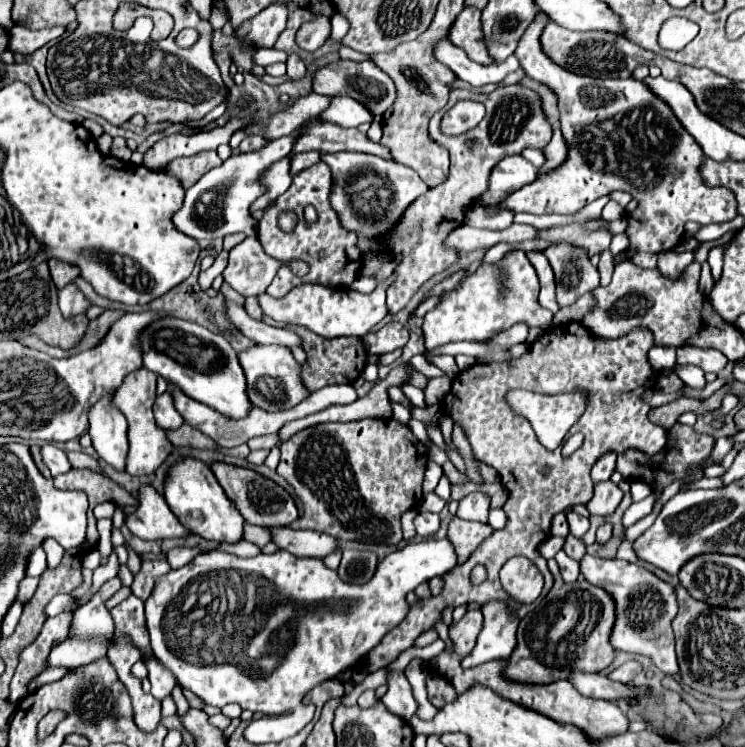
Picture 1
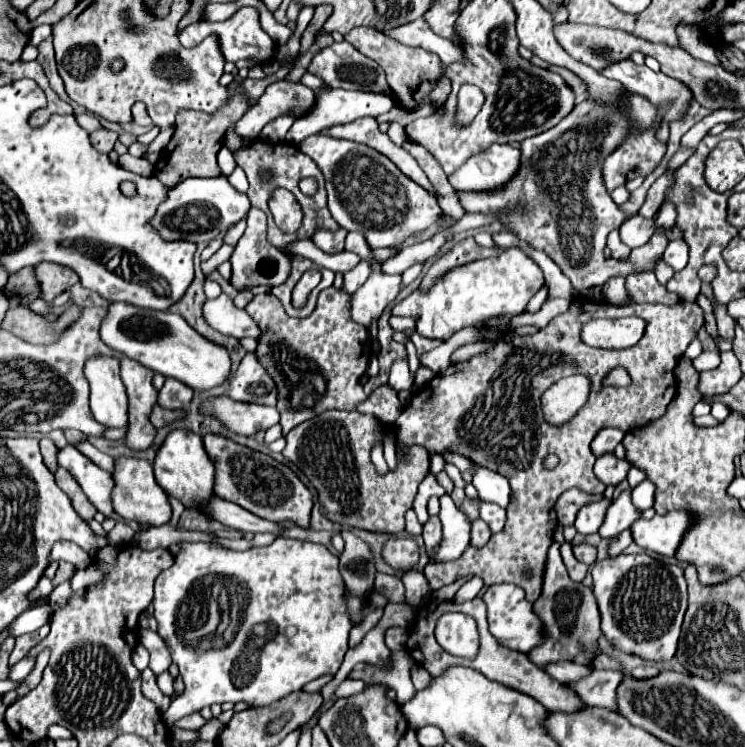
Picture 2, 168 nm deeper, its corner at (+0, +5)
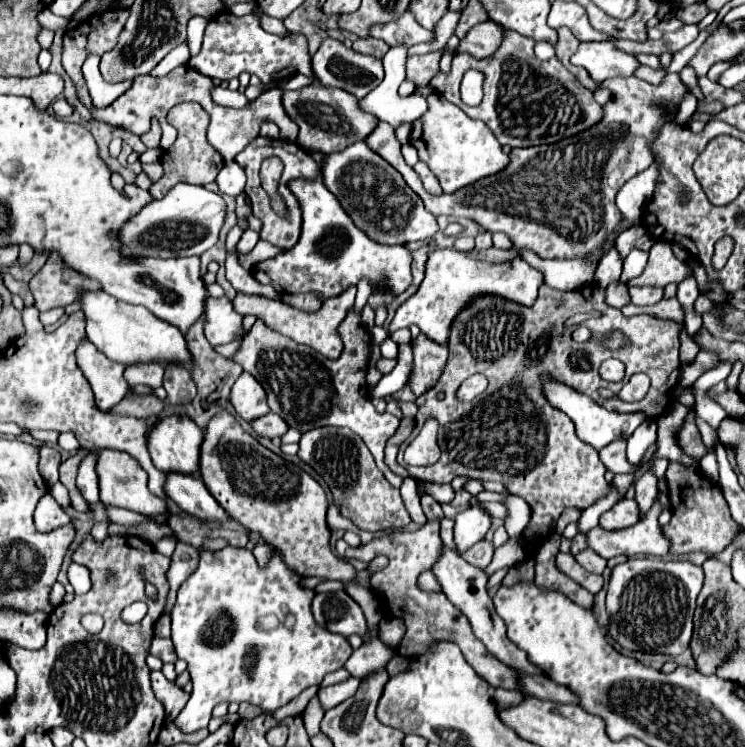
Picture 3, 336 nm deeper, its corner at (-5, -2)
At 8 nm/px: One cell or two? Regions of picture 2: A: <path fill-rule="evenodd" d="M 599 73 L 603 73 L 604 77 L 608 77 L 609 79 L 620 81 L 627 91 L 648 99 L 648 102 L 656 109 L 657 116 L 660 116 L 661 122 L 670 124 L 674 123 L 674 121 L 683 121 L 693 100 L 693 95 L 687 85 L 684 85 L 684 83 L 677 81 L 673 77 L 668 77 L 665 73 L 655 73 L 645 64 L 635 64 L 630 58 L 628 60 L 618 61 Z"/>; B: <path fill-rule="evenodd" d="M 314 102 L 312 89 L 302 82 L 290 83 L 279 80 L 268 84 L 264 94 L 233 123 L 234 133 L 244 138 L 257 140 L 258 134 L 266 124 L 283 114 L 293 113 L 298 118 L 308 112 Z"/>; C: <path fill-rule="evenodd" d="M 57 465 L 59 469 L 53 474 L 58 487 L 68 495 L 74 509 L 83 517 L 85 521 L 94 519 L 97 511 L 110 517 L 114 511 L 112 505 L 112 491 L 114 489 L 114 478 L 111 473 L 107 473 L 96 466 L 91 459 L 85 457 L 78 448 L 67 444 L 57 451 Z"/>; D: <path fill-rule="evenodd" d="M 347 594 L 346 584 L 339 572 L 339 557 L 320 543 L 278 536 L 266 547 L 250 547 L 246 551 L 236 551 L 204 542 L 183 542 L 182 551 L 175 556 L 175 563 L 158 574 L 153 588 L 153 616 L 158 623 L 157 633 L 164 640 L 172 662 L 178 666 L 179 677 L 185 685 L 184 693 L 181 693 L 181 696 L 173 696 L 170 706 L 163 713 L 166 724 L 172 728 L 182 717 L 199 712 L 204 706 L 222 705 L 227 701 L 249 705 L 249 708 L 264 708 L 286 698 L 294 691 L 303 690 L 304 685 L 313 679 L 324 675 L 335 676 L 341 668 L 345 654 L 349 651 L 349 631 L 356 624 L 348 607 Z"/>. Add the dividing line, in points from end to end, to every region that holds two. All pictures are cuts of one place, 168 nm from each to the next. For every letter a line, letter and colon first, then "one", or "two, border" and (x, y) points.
A: one
B: one
C: two, border (59, 468), (63, 467), (73, 477), (97, 510)
D: one

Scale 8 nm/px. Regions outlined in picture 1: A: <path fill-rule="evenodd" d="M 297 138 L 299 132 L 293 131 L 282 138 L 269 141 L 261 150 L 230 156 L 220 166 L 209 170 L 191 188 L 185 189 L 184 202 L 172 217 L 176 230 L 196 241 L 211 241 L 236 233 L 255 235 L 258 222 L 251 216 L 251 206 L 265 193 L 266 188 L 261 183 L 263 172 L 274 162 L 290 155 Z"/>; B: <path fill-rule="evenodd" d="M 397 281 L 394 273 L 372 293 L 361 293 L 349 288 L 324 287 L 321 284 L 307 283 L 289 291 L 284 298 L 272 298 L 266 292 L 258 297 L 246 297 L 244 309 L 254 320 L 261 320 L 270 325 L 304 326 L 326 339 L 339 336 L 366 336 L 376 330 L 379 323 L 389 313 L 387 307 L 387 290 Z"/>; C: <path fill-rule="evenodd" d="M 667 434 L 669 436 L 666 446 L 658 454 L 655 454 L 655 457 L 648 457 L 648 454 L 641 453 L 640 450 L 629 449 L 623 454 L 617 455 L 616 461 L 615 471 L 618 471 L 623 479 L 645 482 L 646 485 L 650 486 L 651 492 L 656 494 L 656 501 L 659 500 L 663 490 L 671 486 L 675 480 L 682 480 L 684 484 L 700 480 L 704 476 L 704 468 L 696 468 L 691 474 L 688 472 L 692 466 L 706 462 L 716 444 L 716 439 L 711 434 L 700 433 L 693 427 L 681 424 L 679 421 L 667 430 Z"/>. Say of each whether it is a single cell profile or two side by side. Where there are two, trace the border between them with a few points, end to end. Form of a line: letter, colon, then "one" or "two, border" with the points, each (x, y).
A: one
B: two, border (257, 297), (257, 304), (263, 313), (271, 317), (278, 324)
C: one

